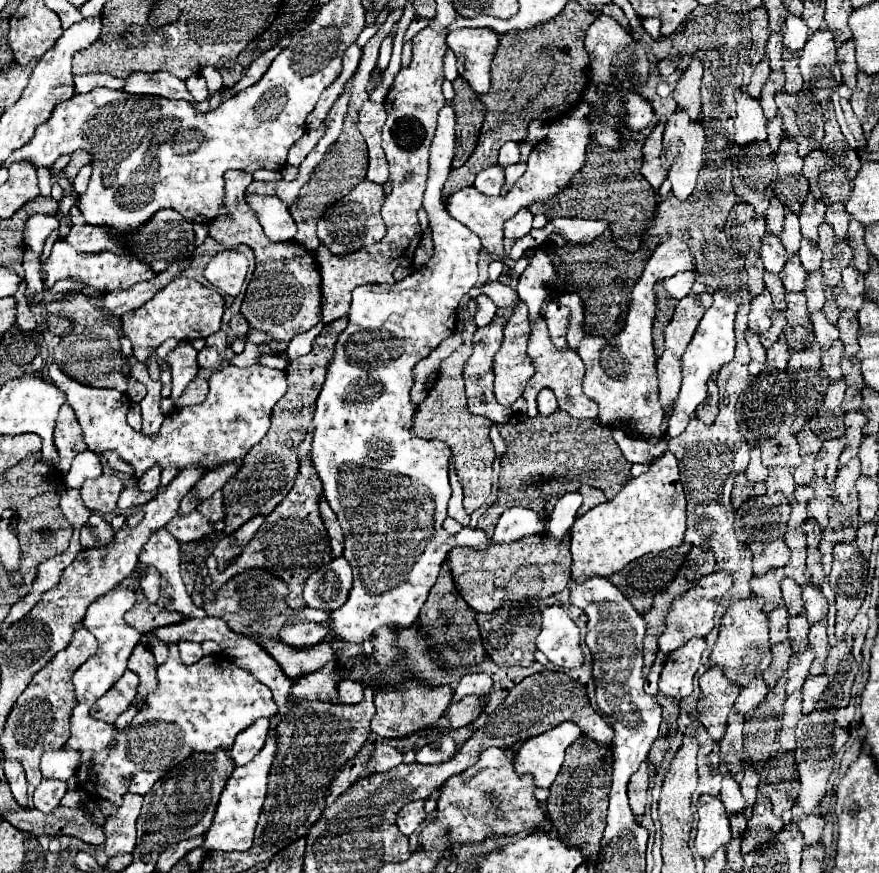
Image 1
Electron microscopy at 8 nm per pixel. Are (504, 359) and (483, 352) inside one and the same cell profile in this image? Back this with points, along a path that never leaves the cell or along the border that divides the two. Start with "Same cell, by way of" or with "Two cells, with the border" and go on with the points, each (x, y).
Two cells, with the border (506, 320), (504, 338), (499, 351), (493, 358), (492, 367), (494, 393), (497, 402), (501, 406), (511, 407)

